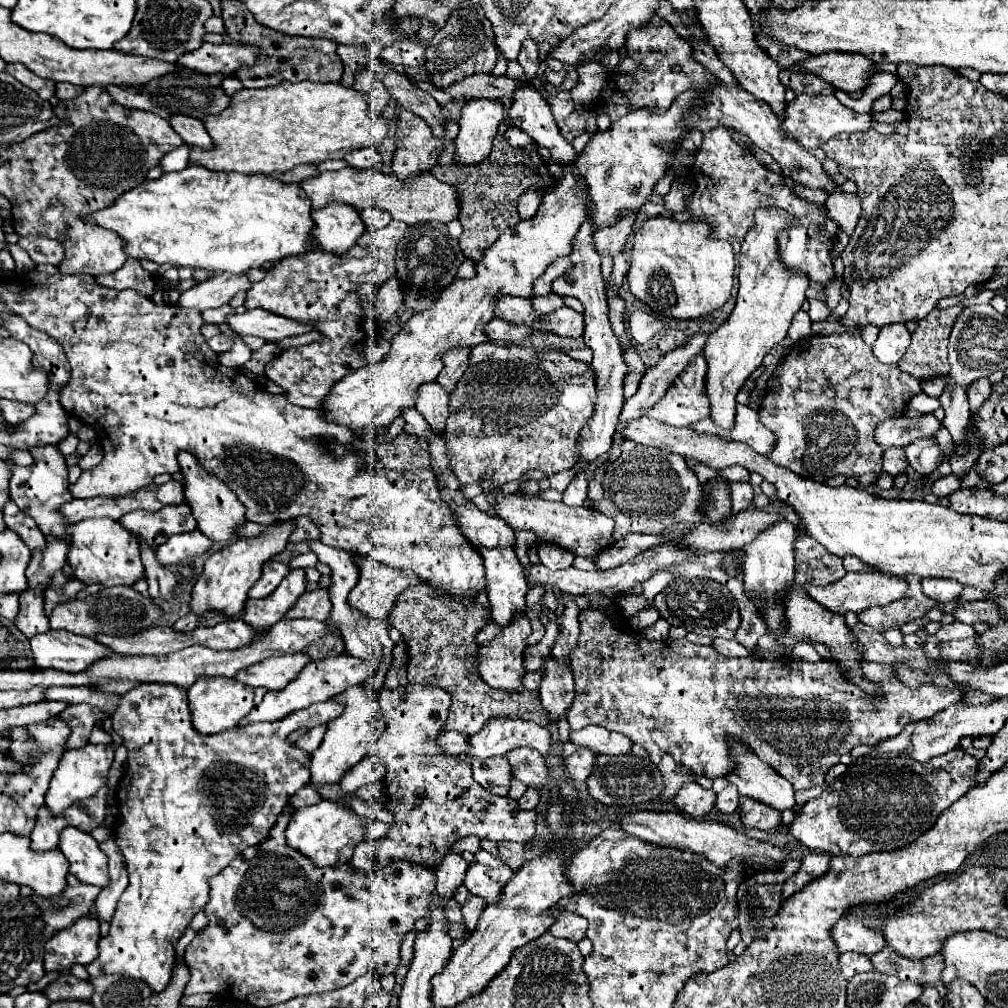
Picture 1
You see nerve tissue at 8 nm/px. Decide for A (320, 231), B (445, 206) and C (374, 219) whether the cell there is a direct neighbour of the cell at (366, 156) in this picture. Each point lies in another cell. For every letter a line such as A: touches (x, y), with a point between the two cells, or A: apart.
A: apart
B: touches (365, 169)
C: apart

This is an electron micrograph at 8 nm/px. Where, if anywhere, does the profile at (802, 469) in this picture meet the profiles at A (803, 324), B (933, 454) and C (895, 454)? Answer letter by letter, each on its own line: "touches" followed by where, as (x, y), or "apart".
A: touches (802, 339)
B: apart
C: touches (881, 459)

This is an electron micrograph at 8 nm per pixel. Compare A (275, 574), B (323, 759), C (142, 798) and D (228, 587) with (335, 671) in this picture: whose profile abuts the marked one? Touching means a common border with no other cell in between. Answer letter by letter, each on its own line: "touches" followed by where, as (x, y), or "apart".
A: apart
B: touches (349, 688)
C: touches (287, 714)
D: apart

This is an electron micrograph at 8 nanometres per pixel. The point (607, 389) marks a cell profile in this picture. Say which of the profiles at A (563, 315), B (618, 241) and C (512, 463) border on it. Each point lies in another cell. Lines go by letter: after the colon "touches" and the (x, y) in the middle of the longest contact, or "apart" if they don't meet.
A: touches (584, 324)
B: touches (593, 245)
C: touches (592, 413)

